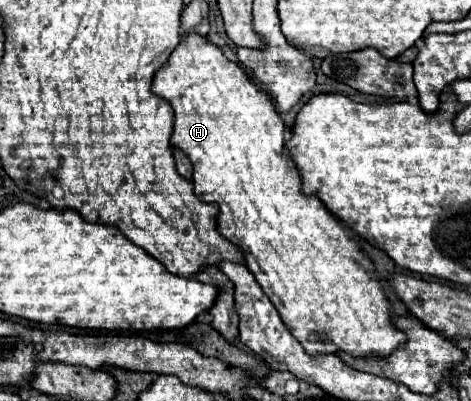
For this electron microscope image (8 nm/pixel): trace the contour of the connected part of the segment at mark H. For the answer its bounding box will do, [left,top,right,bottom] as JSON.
[152,32,406,358]

